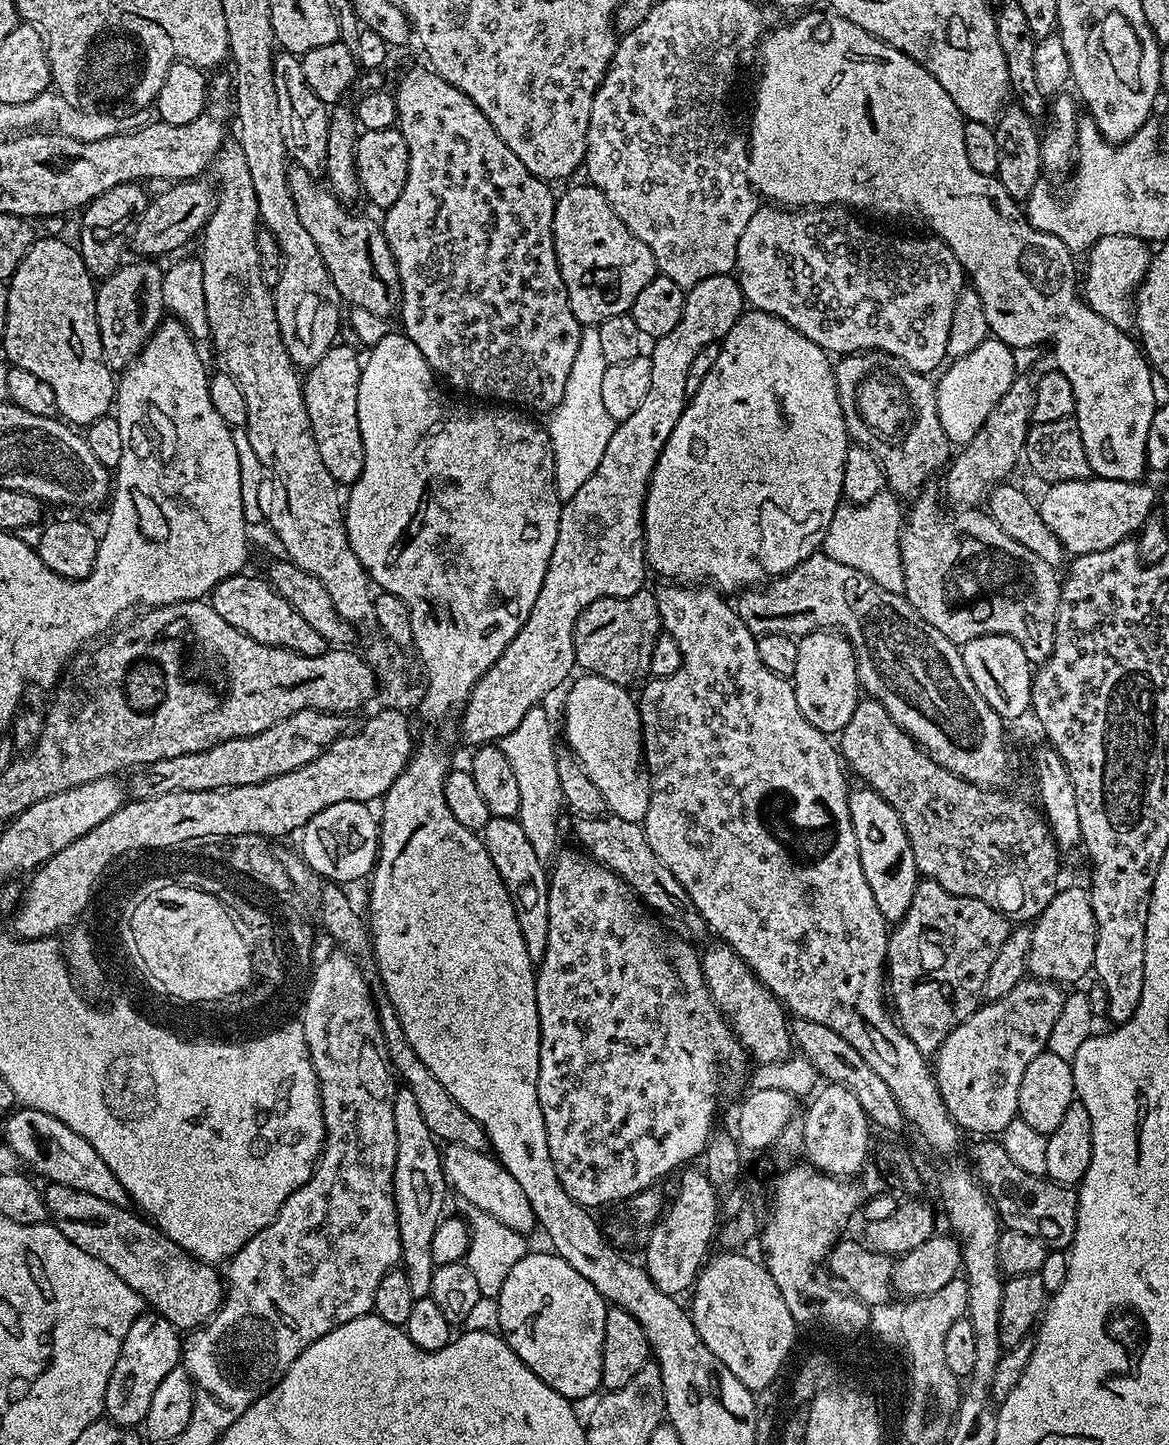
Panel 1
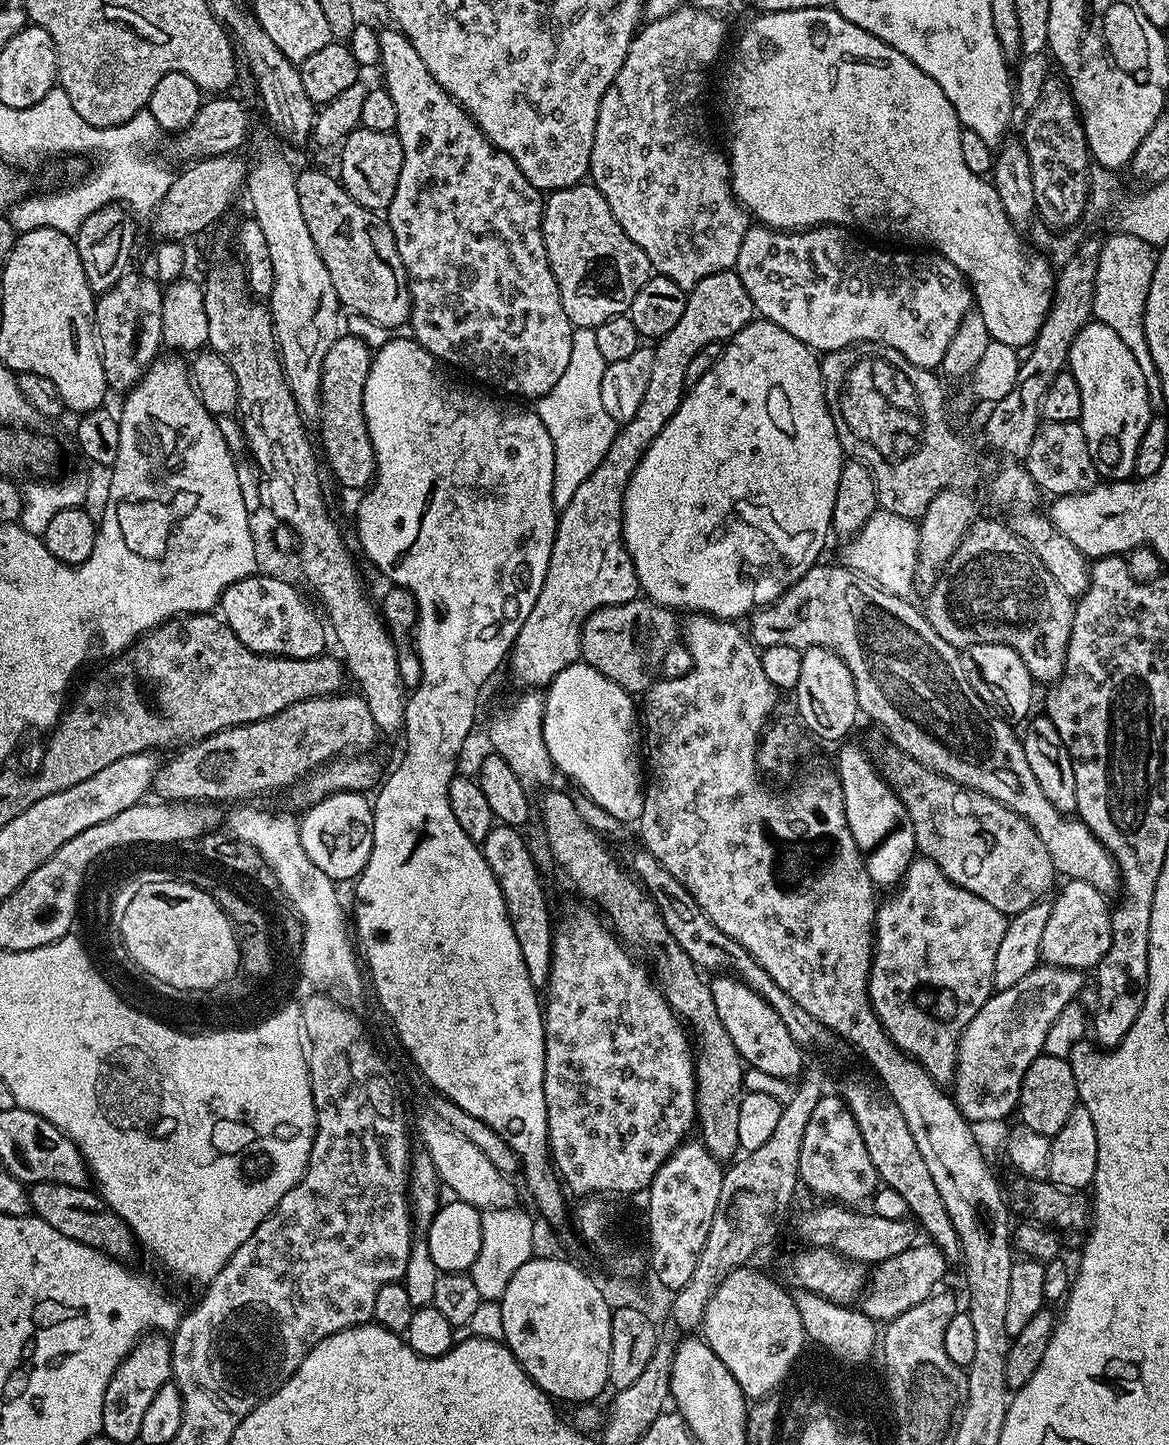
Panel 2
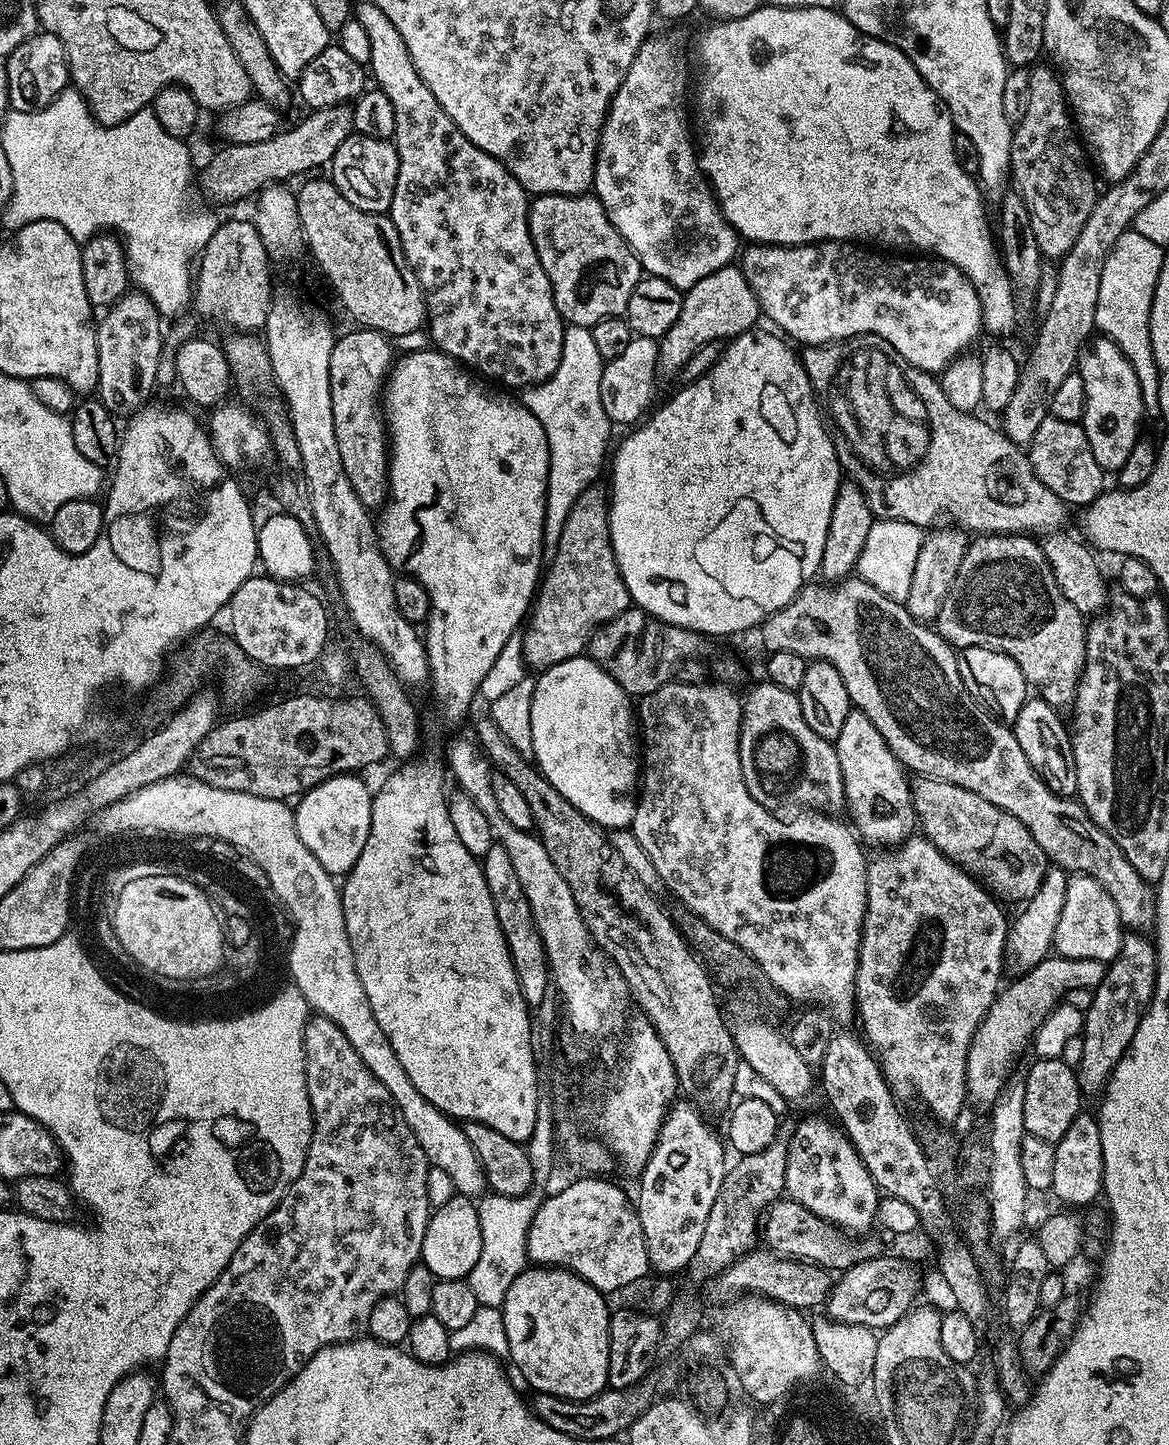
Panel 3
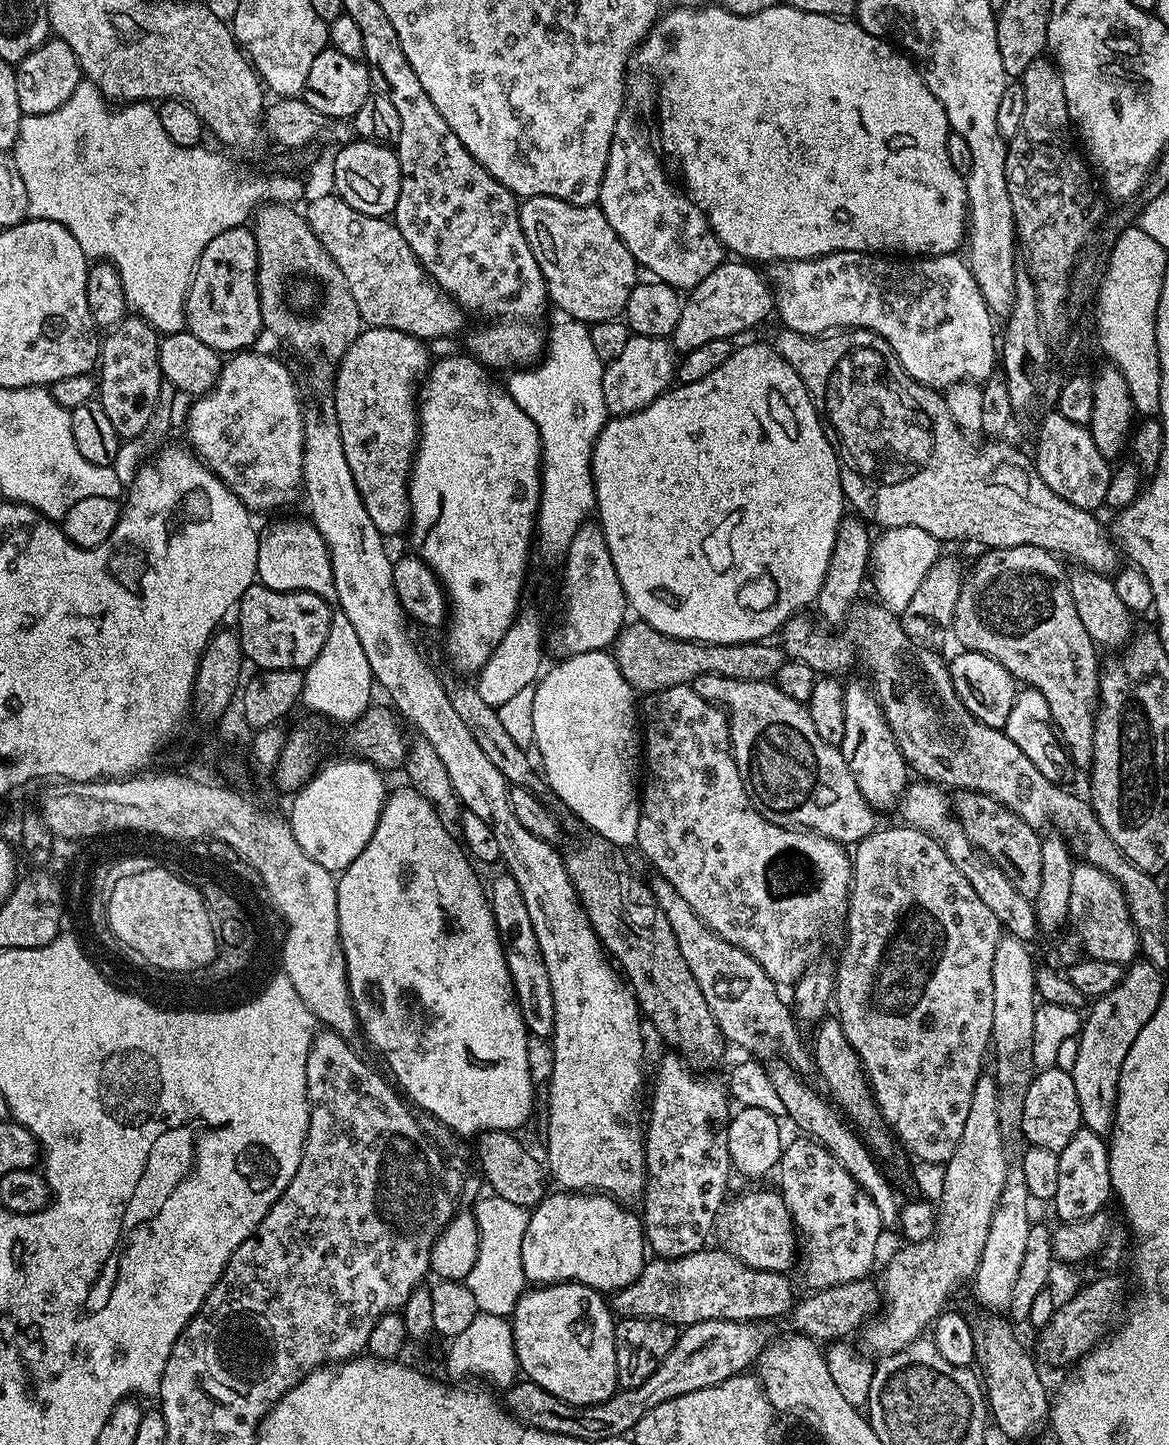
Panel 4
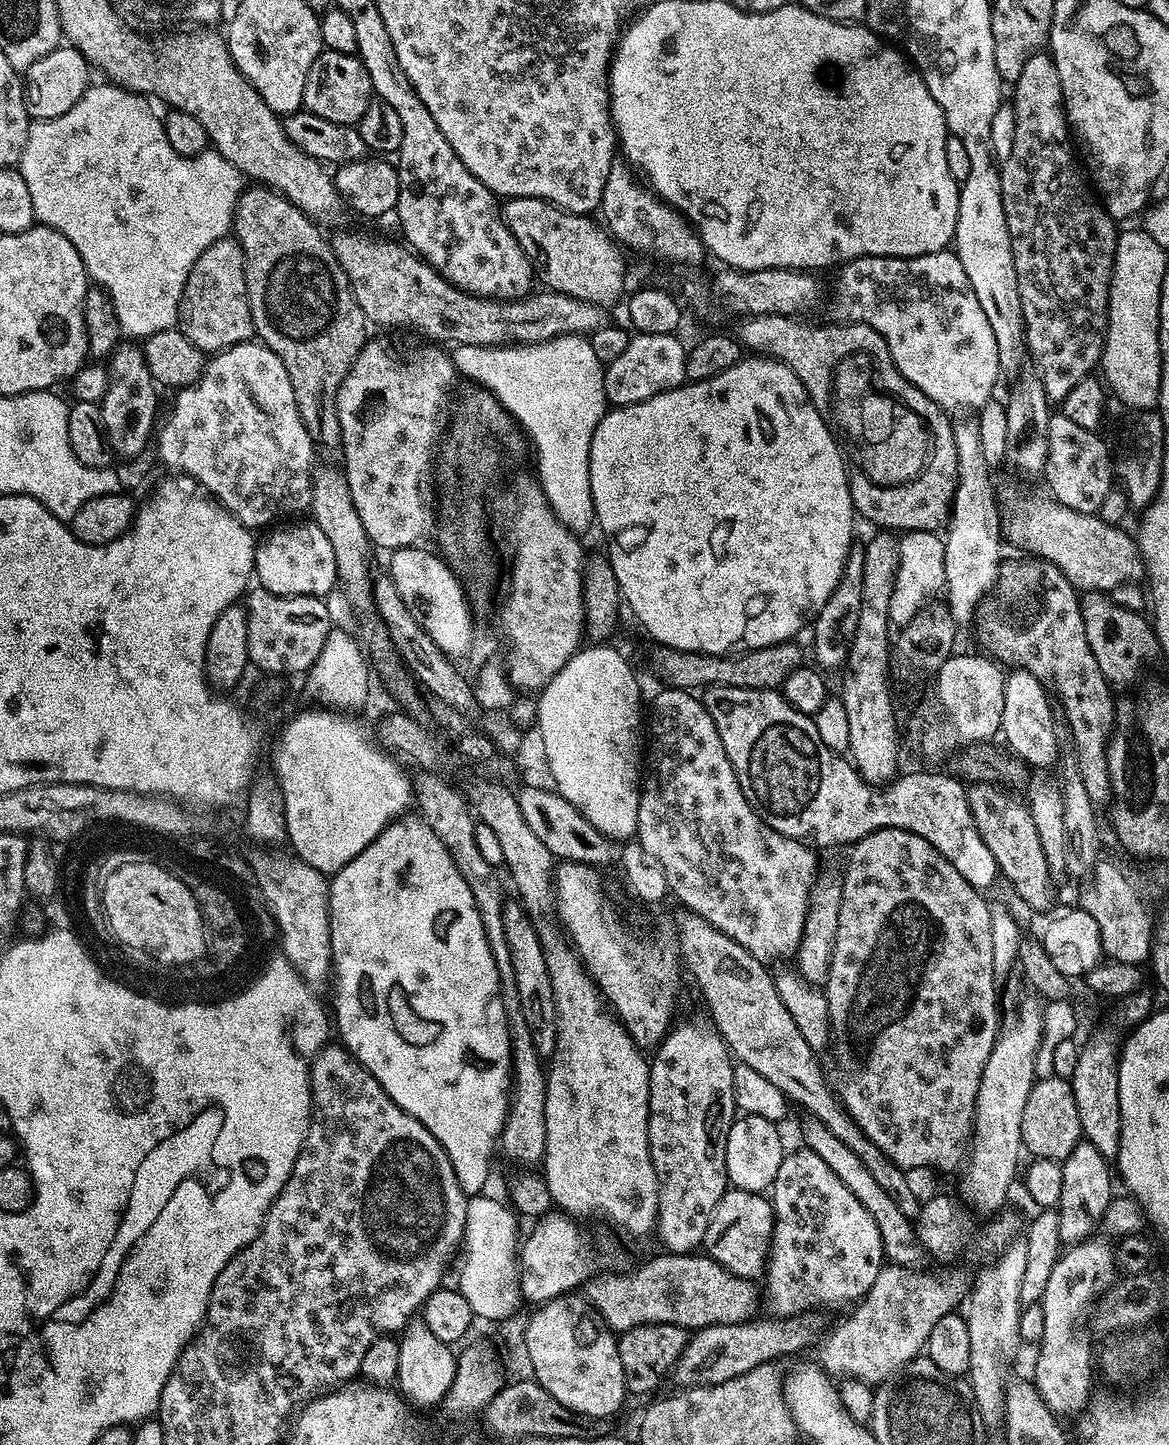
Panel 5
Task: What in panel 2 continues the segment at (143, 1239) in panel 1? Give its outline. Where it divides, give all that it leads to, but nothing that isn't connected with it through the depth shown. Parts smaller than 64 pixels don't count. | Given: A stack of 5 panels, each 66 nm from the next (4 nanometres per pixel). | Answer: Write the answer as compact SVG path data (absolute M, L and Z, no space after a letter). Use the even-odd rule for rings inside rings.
M38 1182L28 1188L28 1197L32 1203L31 1215L46 1222L58 1234L66 1234L66 1238L74 1238L74 1242L82 1242L91 1248L97 1248L121 1262L131 1261L131 1256L138 1249L138 1241L133 1229L123 1220L121 1213L111 1208L103 1196L91 1187L62 1186L58 1182Z

